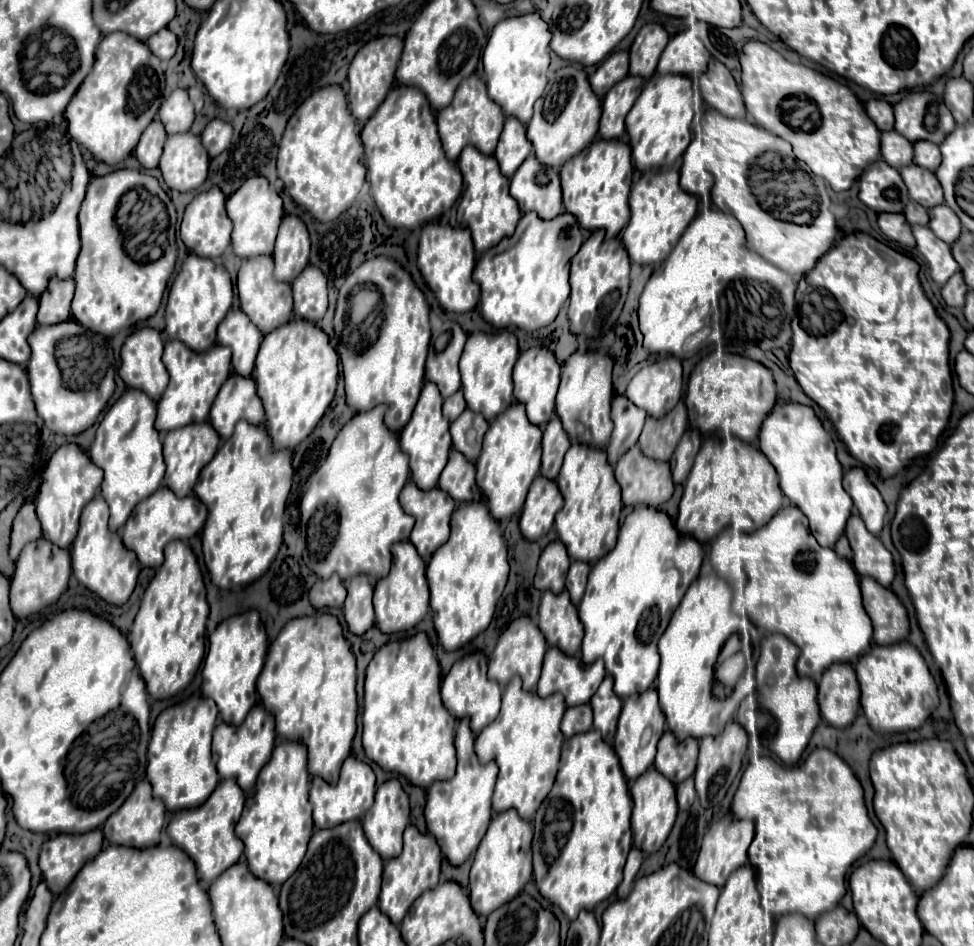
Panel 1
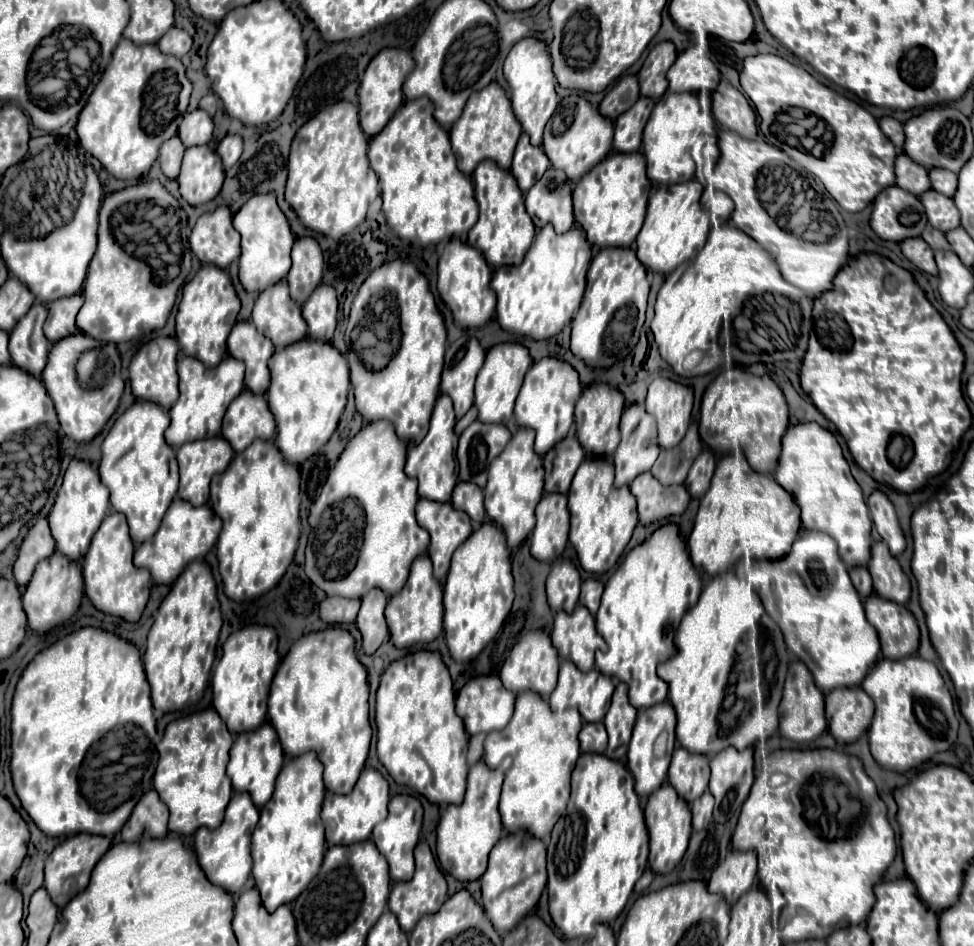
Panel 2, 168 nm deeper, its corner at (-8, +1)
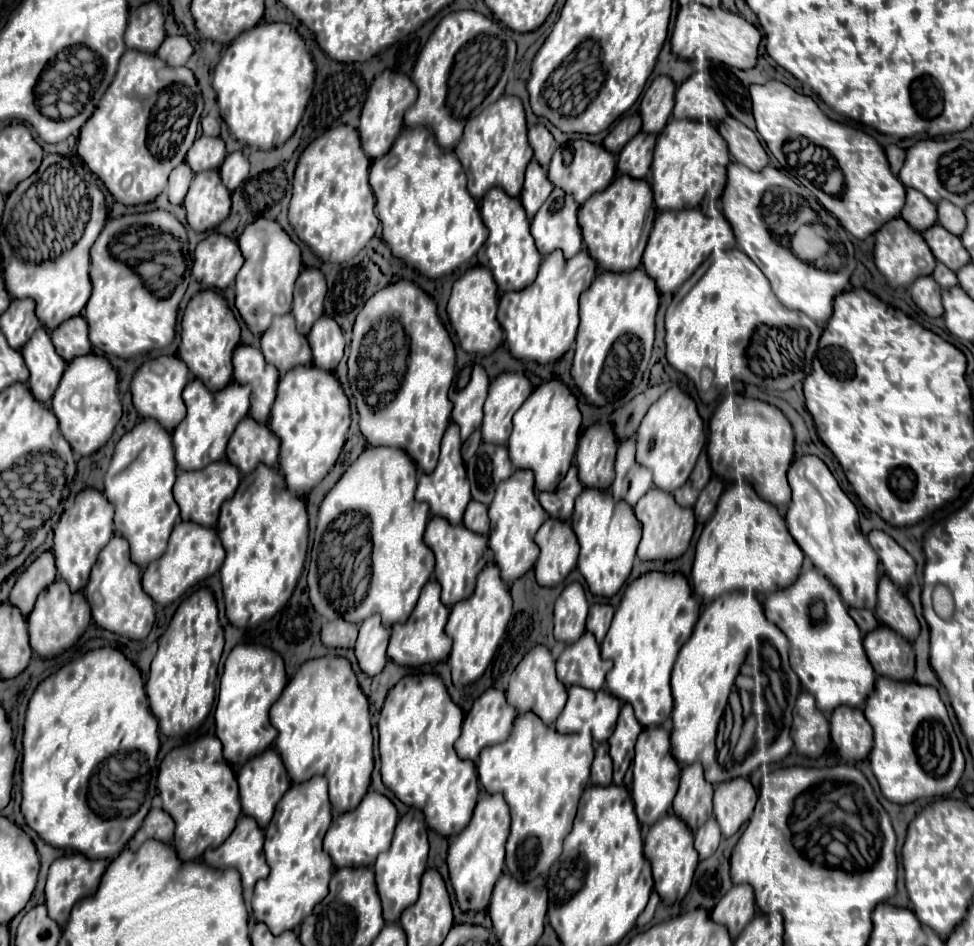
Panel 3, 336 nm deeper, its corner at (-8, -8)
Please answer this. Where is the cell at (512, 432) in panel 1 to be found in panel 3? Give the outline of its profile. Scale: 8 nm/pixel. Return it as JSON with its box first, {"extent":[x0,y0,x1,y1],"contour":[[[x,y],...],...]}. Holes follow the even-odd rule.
{"extent":[488,470,546,584],"contour":[[[516,470],[512,478],[500,482],[500,486],[496,488],[496,496],[488,508],[488,516],[492,526],[490,548],[494,552],[494,564],[500,568],[504,582],[512,584],[534,566],[540,552],[534,542],[534,536],[544,524],[546,514],[534,492],[534,474],[530,470]]]}

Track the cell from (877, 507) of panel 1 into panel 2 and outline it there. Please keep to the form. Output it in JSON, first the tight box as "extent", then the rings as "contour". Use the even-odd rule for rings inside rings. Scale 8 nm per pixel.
{"extent":[868,489,906,557],"contour":[[[874,489],[868,497],[868,509],[870,509],[870,517],[872,517],[876,531],[880,533],[880,537],[888,545],[890,553],[894,557],[898,557],[904,551],[906,541],[904,541],[892,501],[886,497],[886,493],[882,493],[880,489]]]}

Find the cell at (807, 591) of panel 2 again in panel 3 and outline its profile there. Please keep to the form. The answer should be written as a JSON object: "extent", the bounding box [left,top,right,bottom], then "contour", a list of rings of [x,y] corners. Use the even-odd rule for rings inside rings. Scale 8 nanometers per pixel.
{"extent":[764,568,876,714],"contour":[[[816,568],[804,570],[788,590],[780,590],[776,594],[766,596],[764,612],[766,612],[766,618],[772,624],[776,624],[788,638],[792,670],[798,674],[802,688],[816,698],[820,712],[830,714],[838,706],[850,706],[850,708],[864,706],[868,694],[874,690],[876,674],[874,674],[868,658],[864,658],[862,634],[860,634],[856,622],[850,618],[850,614],[848,614],[844,602],[840,602],[840,596],[836,594],[836,590],[832,590],[832,584]]]}

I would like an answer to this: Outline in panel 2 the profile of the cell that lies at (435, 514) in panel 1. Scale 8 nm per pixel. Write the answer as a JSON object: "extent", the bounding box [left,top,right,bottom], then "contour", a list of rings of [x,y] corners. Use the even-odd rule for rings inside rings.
{"extent":[416,499,472,579],"contour":[[[418,499],[416,521],[430,533],[428,555],[434,565],[434,577],[444,579],[454,549],[472,533],[470,517],[456,511],[450,503]]]}

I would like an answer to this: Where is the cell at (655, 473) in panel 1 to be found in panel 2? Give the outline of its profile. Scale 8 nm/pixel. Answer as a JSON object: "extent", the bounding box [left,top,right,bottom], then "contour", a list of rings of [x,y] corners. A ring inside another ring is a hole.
{"extent":[630,471,690,523],"contour":[[[650,471],[640,473],[630,483],[630,491],[638,501],[638,517],[642,523],[678,515],[690,501],[684,485],[662,485]]]}

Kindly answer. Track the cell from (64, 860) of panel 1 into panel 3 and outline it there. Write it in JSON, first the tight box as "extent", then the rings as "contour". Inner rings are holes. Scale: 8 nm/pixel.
{"extent":[46,854,108,928],"contour":[[[72,854],[72,856],[62,856],[58,858],[48,872],[48,880],[46,880],[46,908],[48,908],[48,916],[60,926],[64,928],[64,924],[68,922],[68,914],[72,910],[72,906],[86,896],[92,896],[96,892],[96,886],[104,874],[108,866],[108,860],[90,860],[84,858],[82,854]]]}

